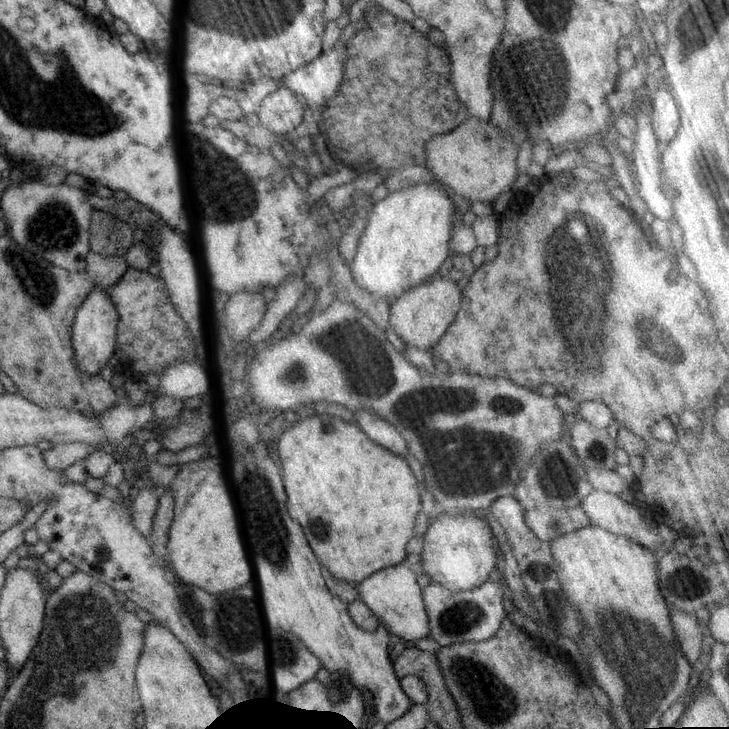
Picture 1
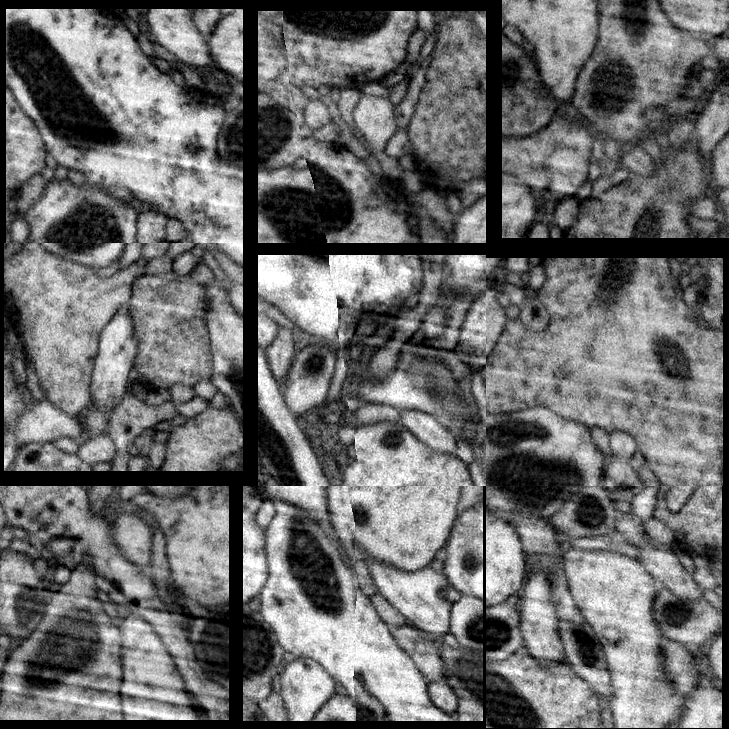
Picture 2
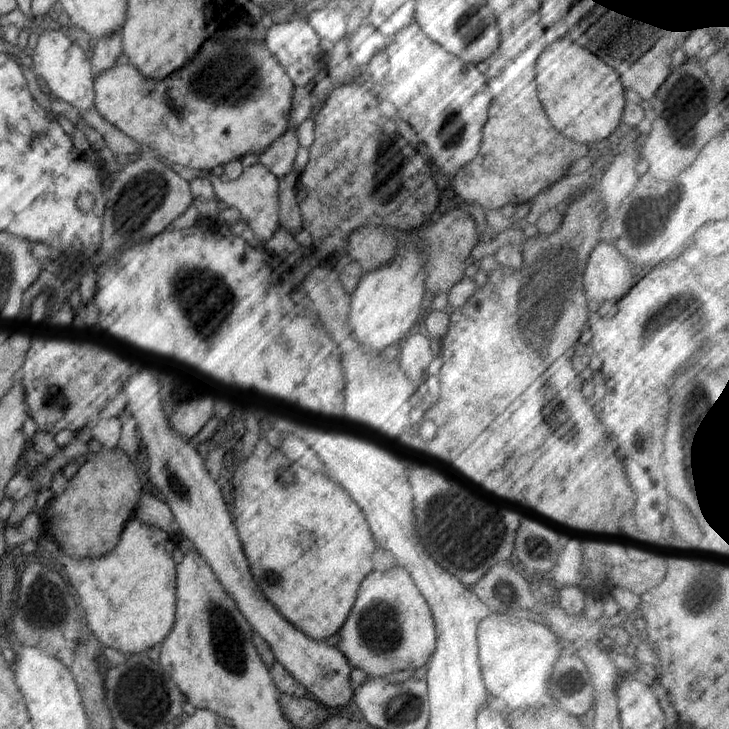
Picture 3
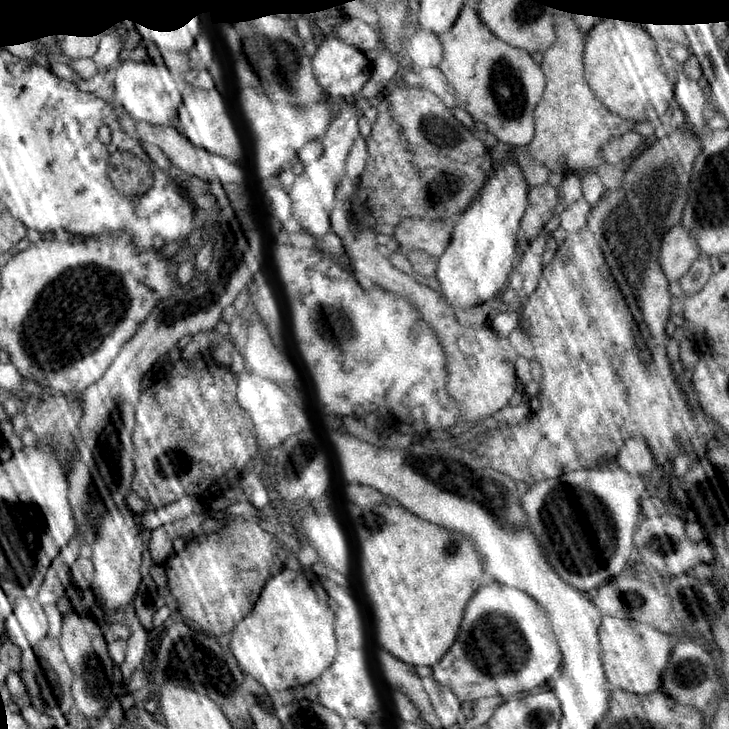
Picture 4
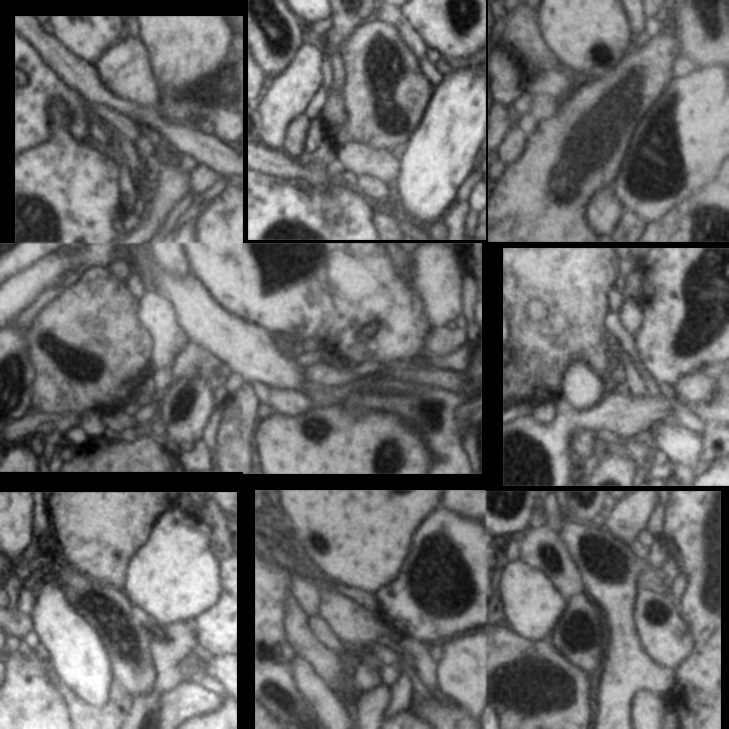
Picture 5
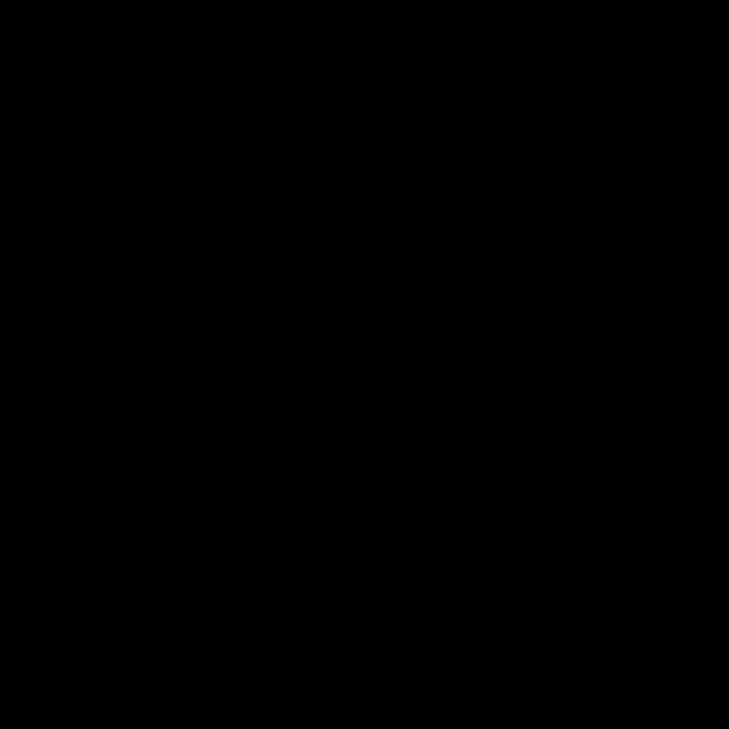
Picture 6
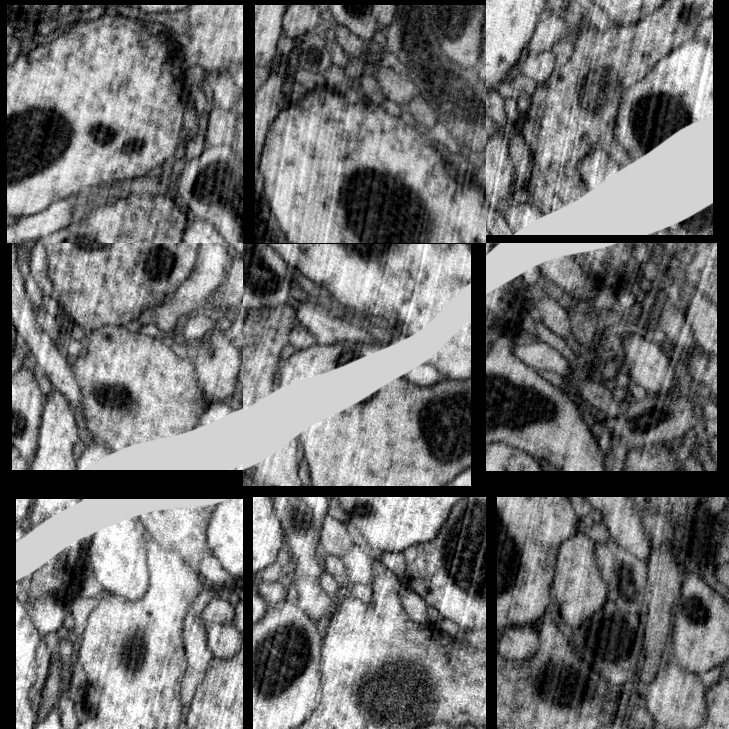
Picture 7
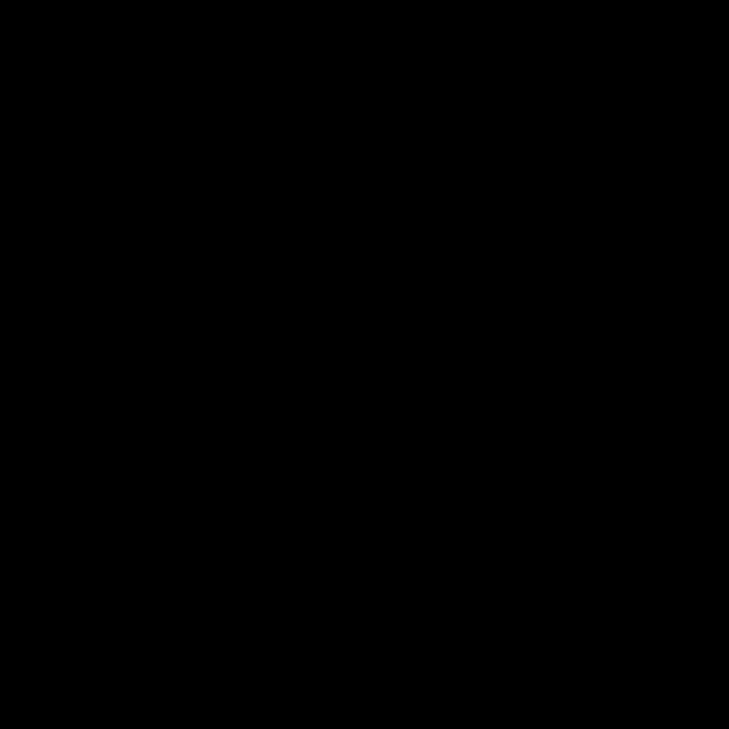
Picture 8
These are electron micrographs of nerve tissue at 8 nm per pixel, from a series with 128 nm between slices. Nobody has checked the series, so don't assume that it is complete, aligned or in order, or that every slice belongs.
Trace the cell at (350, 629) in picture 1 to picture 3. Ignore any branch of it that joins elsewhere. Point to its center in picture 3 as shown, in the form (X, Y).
(209, 652)

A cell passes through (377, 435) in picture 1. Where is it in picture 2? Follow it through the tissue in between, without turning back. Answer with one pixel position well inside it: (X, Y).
(426, 428)

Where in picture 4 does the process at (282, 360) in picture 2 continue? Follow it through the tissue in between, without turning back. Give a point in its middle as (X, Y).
(262, 359)

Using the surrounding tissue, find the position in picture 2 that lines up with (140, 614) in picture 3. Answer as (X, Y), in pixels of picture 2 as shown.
(224, 566)

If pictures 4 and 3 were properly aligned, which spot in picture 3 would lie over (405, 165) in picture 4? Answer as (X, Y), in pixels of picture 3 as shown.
(342, 165)

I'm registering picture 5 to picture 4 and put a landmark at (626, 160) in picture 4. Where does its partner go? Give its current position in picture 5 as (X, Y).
(576, 105)

